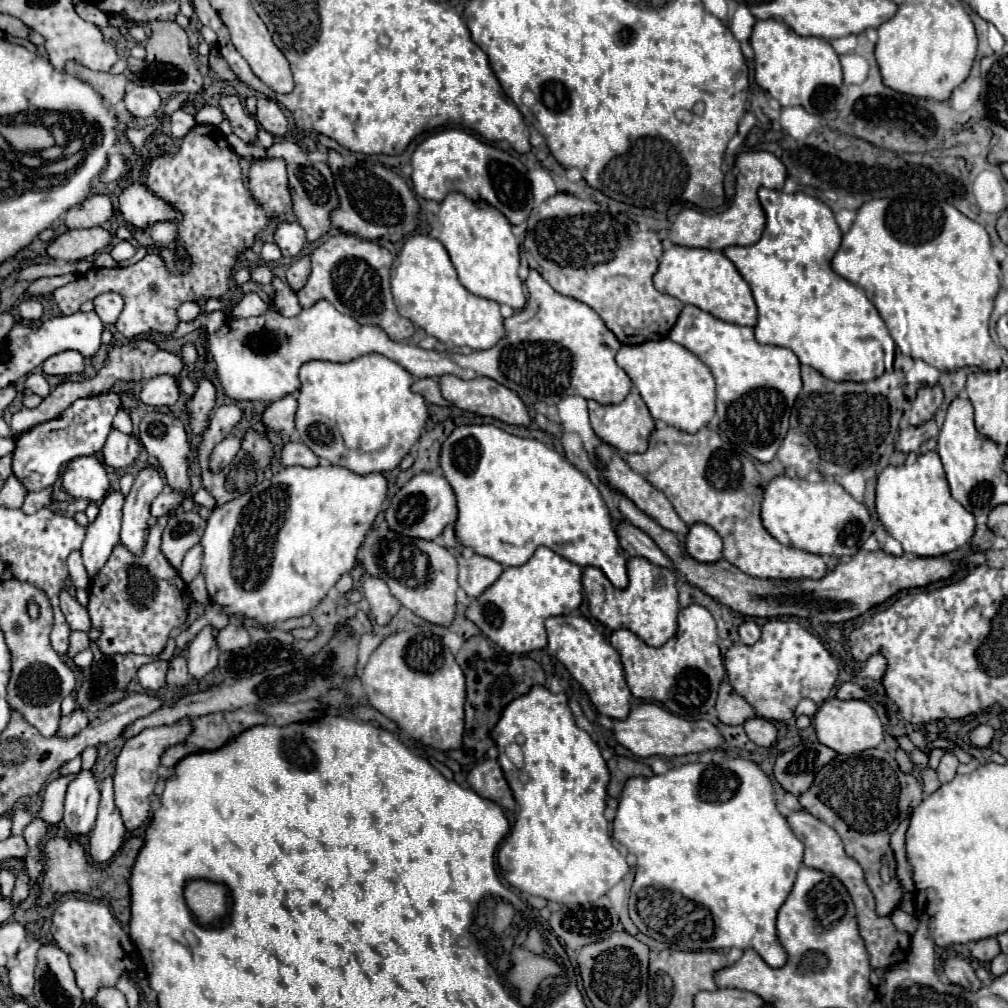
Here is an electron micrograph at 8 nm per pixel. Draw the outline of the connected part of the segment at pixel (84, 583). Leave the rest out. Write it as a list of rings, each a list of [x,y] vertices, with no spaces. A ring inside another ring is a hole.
[[[74,550],[68,556],[68,570],[70,570],[70,578],[76,588],[88,588],[88,574],[82,562],[82,554],[78,550]]]

